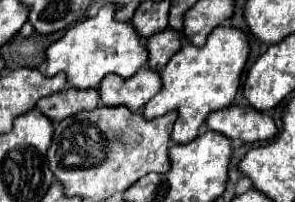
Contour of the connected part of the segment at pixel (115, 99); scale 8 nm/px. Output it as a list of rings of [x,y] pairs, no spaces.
[[[147,66],[127,80],[121,76],[105,76],[99,84],[101,102],[105,106],[125,104],[133,112],[139,112],[155,92],[159,92],[159,74],[151,72]]]

